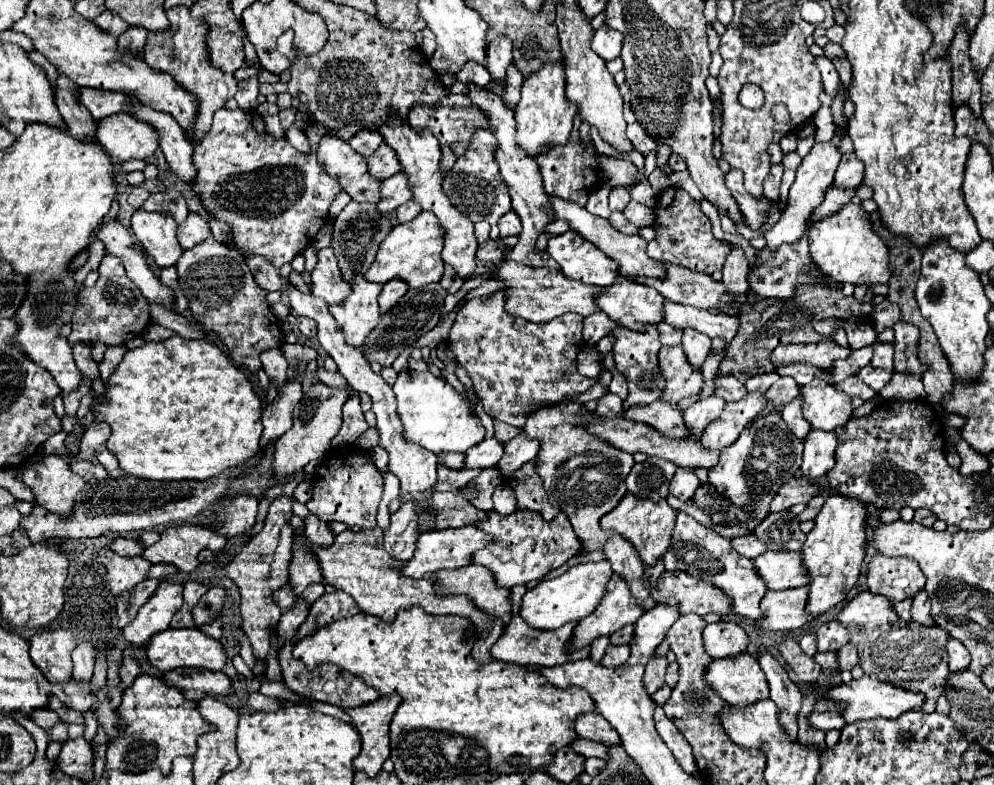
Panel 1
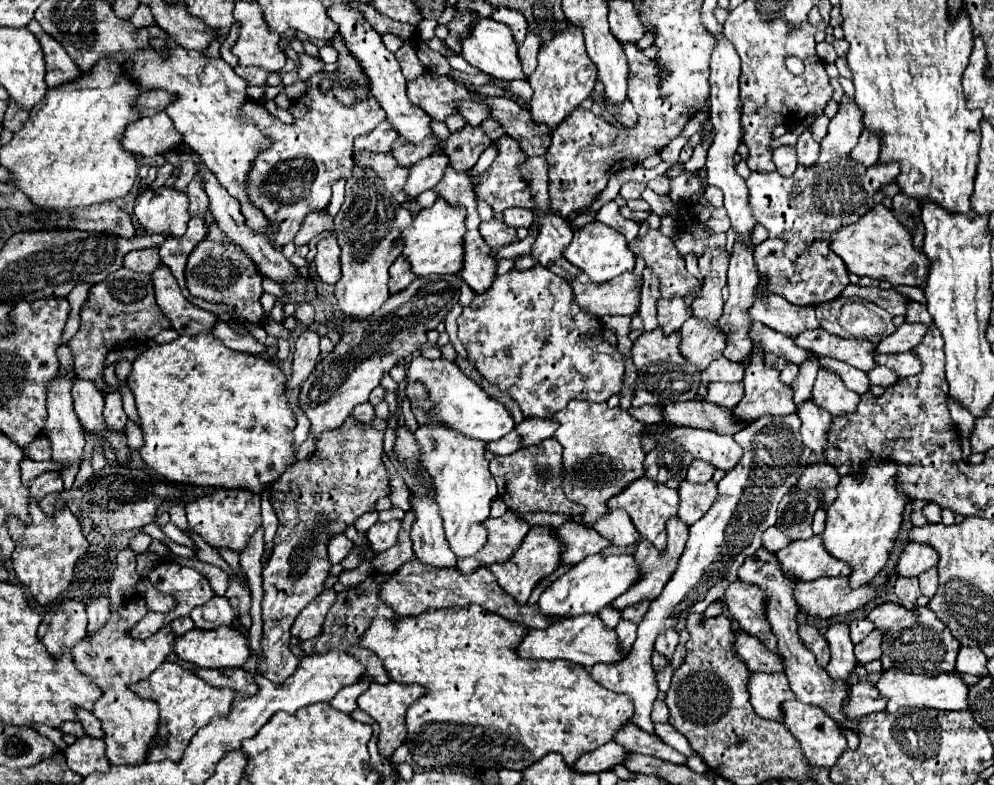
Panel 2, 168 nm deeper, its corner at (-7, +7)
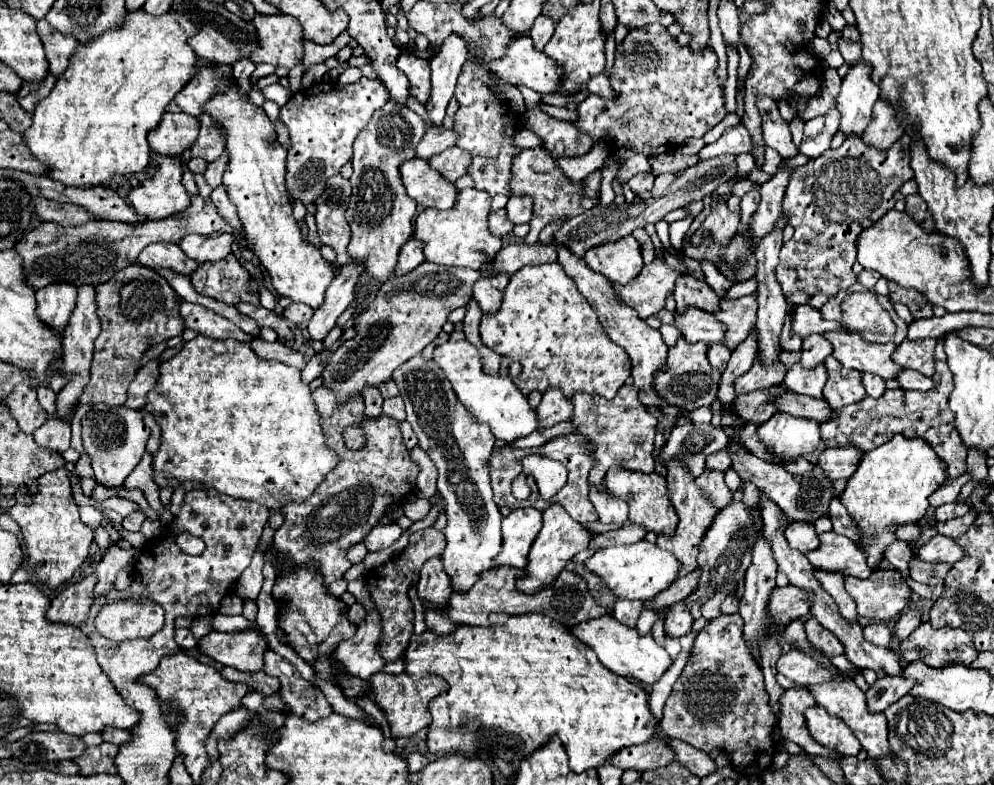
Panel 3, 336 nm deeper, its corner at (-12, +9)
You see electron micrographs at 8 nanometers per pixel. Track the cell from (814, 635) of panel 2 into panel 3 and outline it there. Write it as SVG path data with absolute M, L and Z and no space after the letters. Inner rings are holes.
M810 616L804 622L804 628L806 628L808 640L816 648L820 648L824 654L828 654L828 656L840 656L840 654L844 654L844 646L842 646L840 640L836 640L836 634L832 634L828 628L824 628L814 616Z

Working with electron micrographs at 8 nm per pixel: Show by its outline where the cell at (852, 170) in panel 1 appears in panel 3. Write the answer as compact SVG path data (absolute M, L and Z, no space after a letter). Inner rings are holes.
M878 100L874 104L872 122L868 124L864 132L864 144L876 146L880 150L888 150L900 136L904 134L904 128L896 120L896 112L892 106L888 106L884 100Z

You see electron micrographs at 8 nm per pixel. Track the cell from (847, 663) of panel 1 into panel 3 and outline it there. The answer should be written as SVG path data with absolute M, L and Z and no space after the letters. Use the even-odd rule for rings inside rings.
M910 610L906 614L902 614L896 622L894 622L894 628L892 628L892 634L896 634L896 640L904 640L914 626L918 626L922 620L922 614L918 610Z

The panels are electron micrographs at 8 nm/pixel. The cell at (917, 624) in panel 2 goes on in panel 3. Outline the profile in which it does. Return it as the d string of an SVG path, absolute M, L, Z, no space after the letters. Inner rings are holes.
M922 620L918 628L900 642L898 654L906 664L922 660L932 668L942 668L956 662L970 666L978 656L978 650L974 648L972 636L964 630L956 630L952 626L936 630L928 620Z

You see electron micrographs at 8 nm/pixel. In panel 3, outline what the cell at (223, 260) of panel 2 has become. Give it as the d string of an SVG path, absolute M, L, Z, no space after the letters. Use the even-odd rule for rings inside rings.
M234 254L220 262L204 262L190 274L194 288L210 298L226 304L250 302L260 306L260 296L250 290L252 276Z

